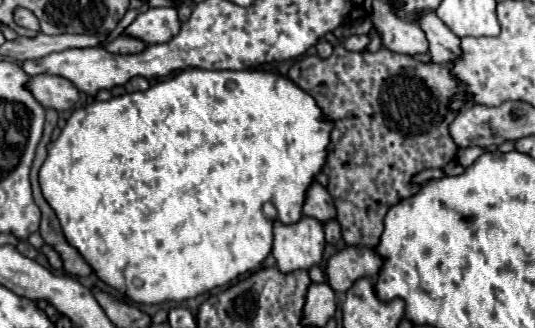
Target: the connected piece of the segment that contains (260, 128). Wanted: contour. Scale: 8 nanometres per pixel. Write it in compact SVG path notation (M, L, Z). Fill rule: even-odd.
M184 69L164 81L158 81L148 91L126 93L108 101L94 101L76 109L56 141L48 143L48 155L38 171L38 181L44 199L54 209L66 241L78 249L84 261L92 267L96 277L116 289L124 299L144 305L159 305L165 301L182 302L202 295L214 287L220 287L234 277L260 267L272 249L272 219L262 211L262 205L270 201L278 209L278 219L296 223L302 217L304 195L314 175L322 169L326 159L326 147L330 139L332 123L324 121L316 101L296 87L290 79L268 71L204 71Z

